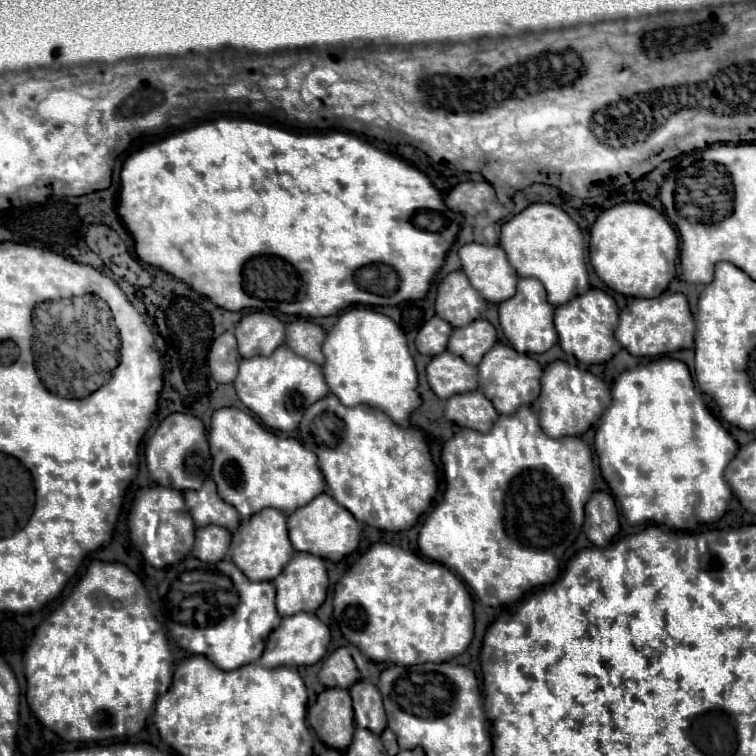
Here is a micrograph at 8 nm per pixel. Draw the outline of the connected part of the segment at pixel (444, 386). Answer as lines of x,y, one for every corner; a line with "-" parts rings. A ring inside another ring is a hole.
443,351
429,361
427,381
437,397
449,399
455,393
477,389
479,375
477,367
467,365
461,357
453,355
451,351

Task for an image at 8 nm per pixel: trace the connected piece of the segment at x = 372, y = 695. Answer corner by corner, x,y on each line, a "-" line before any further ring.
359,681
350,690
357,727
371,729
381,735
385,729
385,710
378,688
372,683

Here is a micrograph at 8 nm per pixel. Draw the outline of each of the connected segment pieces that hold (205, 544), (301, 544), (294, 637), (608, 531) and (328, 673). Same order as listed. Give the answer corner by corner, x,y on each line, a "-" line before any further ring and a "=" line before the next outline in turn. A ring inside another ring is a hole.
207,525
195,531
195,545
193,555
201,561
215,563
227,557
231,543
231,533
219,525
=
321,493
307,505
295,509
287,519
287,527
295,551
305,551
329,561
341,561
343,557
353,553
359,545
359,535
361,535
355,517
327,493
=
297,613
297,615
291,615
291,617
283,617
281,625
269,635
259,663
265,665
265,667
315,665
317,661
321,661
326,656
330,641
331,636
327,625
315,613
=
595,491
585,505
583,531
593,545
607,545
619,531
619,511
615,499
605,491
=
347,647
335,649
323,661
317,677
325,687
339,687
339,689
349,689
355,681
359,681
359,671
349,655
349,649

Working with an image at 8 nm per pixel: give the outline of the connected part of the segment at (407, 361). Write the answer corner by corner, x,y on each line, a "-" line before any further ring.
349,309
339,315
337,323
333,329
327,333
327,339
323,343
323,375
327,381
327,387
333,395
343,401
343,405
371,405
383,413
387,413
395,423
399,425
409,425
409,415
411,411
421,403
419,393
415,391
417,387
417,371
413,357
407,349
405,333
391,321
387,315
381,315
371,309

